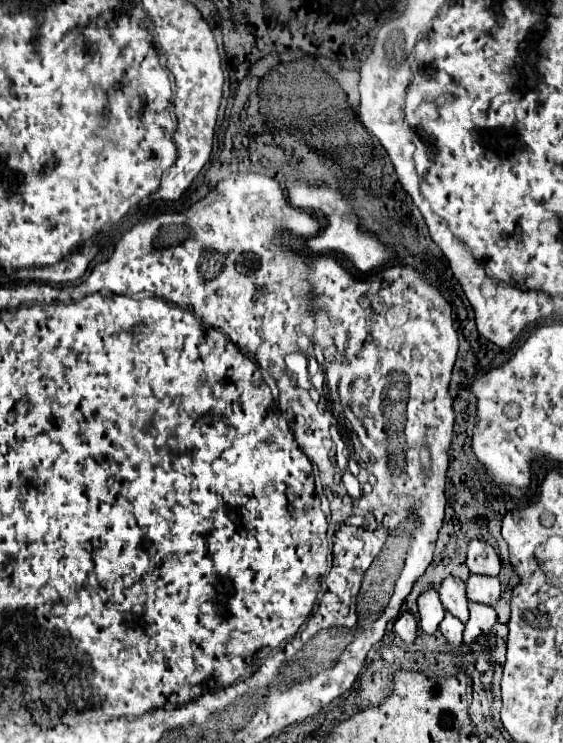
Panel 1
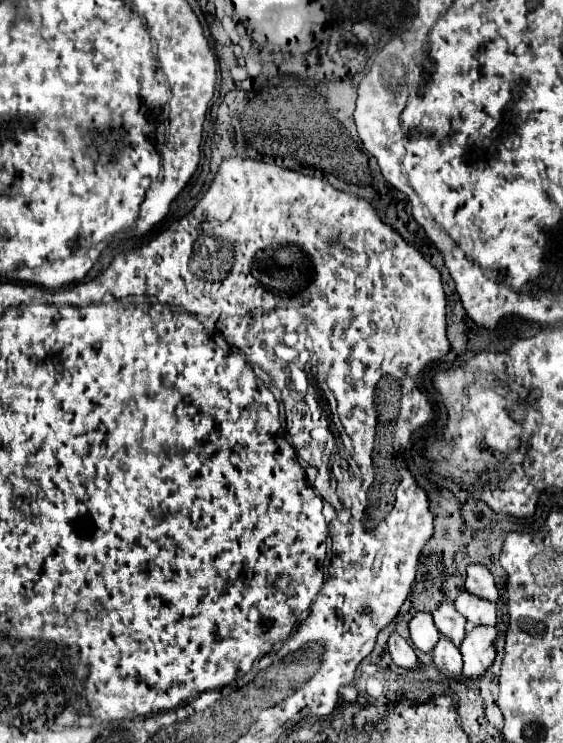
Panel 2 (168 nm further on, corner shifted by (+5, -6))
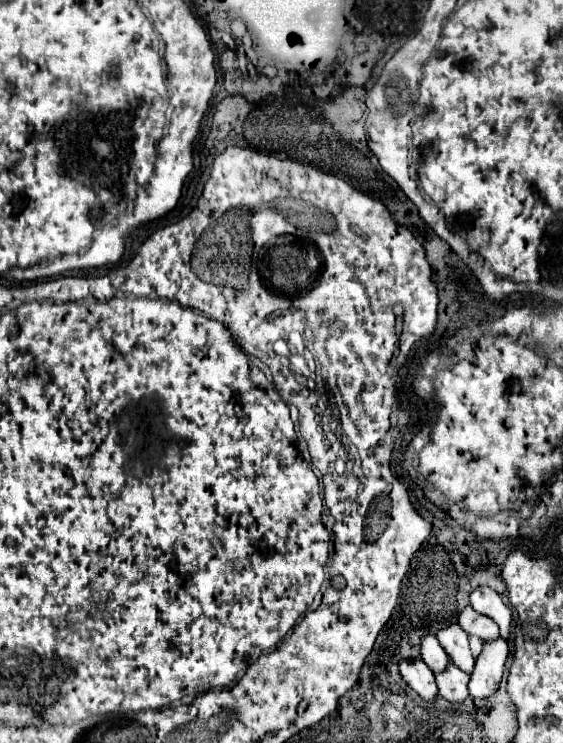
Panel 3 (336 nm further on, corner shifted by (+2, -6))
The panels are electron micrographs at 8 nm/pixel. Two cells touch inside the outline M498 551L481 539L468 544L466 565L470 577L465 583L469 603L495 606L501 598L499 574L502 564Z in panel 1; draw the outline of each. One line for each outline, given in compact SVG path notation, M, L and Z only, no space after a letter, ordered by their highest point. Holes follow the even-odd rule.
M473 539L468 544L466 565L470 574L477 576L497 577L501 572L498 551L481 539Z
M470 574L465 592L469 603L495 606L501 598L501 581L497 577Z

